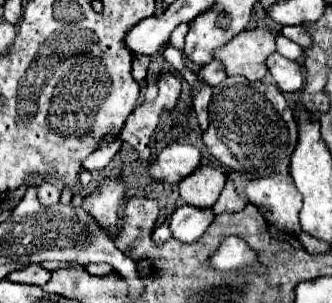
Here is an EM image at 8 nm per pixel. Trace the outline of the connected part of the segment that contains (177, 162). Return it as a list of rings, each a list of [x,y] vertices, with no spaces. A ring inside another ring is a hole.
[[[172,144],[160,152],[156,162],[150,166],[148,174],[154,180],[180,182],[200,166],[200,160],[202,160],[202,154],[196,146]]]

